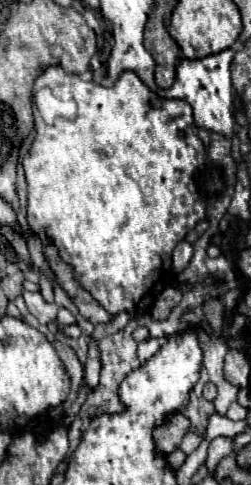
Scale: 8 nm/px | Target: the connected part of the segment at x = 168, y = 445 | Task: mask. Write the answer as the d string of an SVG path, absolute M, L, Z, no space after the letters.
M170 413L164 421L164 425L154 427L154 443L156 443L156 451L162 455L172 453L178 443L182 441L182 437L188 433L190 421L182 415L182 413Z

